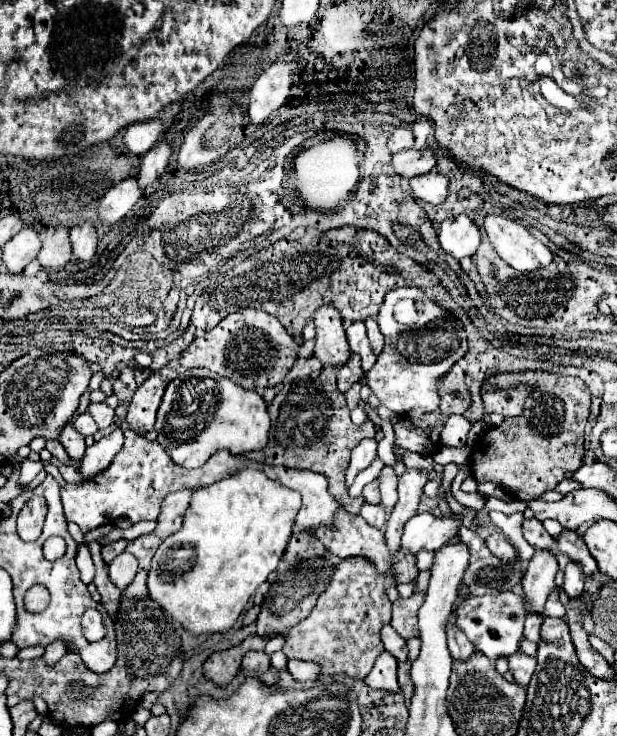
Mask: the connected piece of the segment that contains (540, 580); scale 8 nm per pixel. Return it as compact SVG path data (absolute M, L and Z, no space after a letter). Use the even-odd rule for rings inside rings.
M536 550L532 560L528 562L528 568L524 572L524 578L520 582L526 610L530 614L544 614L544 604L550 592L556 590L556 572L558 572L558 562L552 552Z

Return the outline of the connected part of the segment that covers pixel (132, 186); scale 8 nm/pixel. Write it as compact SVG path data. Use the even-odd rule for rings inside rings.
M128 178L120 182L118 186L110 188L104 194L100 208L98 208L98 216L102 224L112 226L120 218L124 218L132 210L132 206L138 202L140 196L142 196L142 190L136 186L136 178Z

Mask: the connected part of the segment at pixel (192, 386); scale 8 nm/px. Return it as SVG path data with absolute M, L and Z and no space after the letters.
M194 368L168 384L154 430L158 432L158 444L166 448L174 464L194 470L218 450L228 450L234 456L262 450L268 442L270 418L266 402L256 390L244 390L210 370Z

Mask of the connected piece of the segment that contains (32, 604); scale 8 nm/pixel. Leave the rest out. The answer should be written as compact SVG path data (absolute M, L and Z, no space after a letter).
M37 584L30 588L24 596L24 606L32 613L44 611L50 602L50 594L47 588Z

